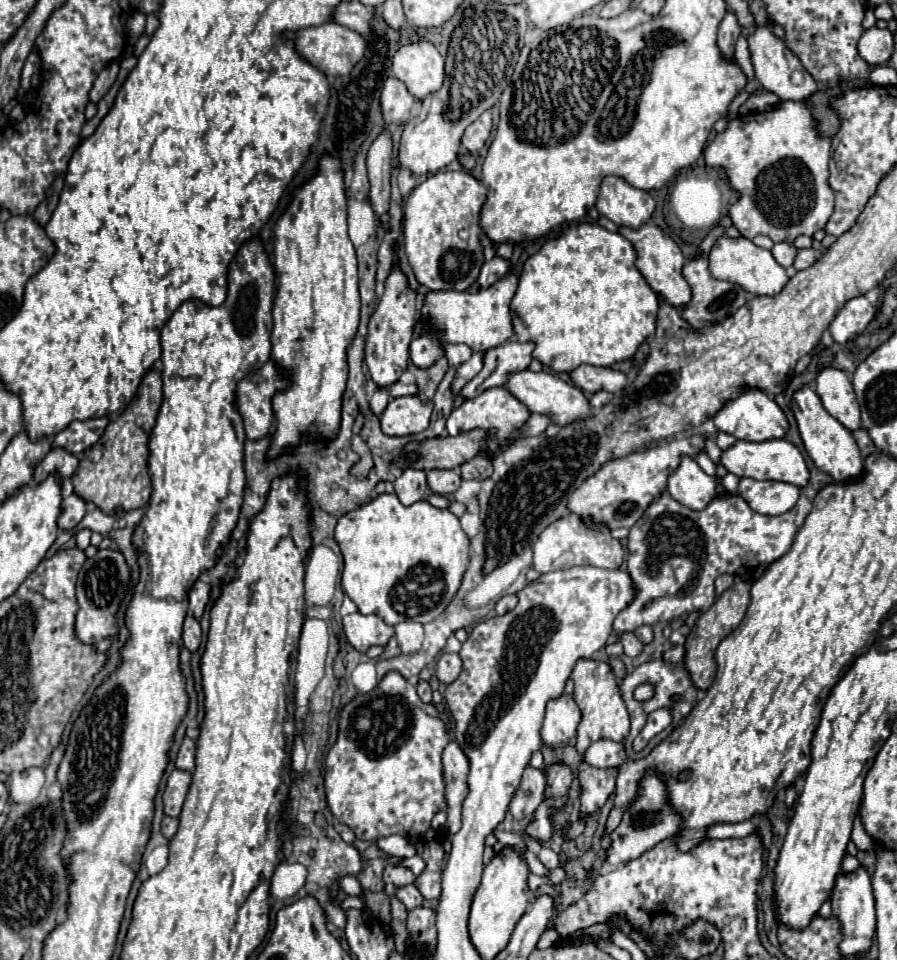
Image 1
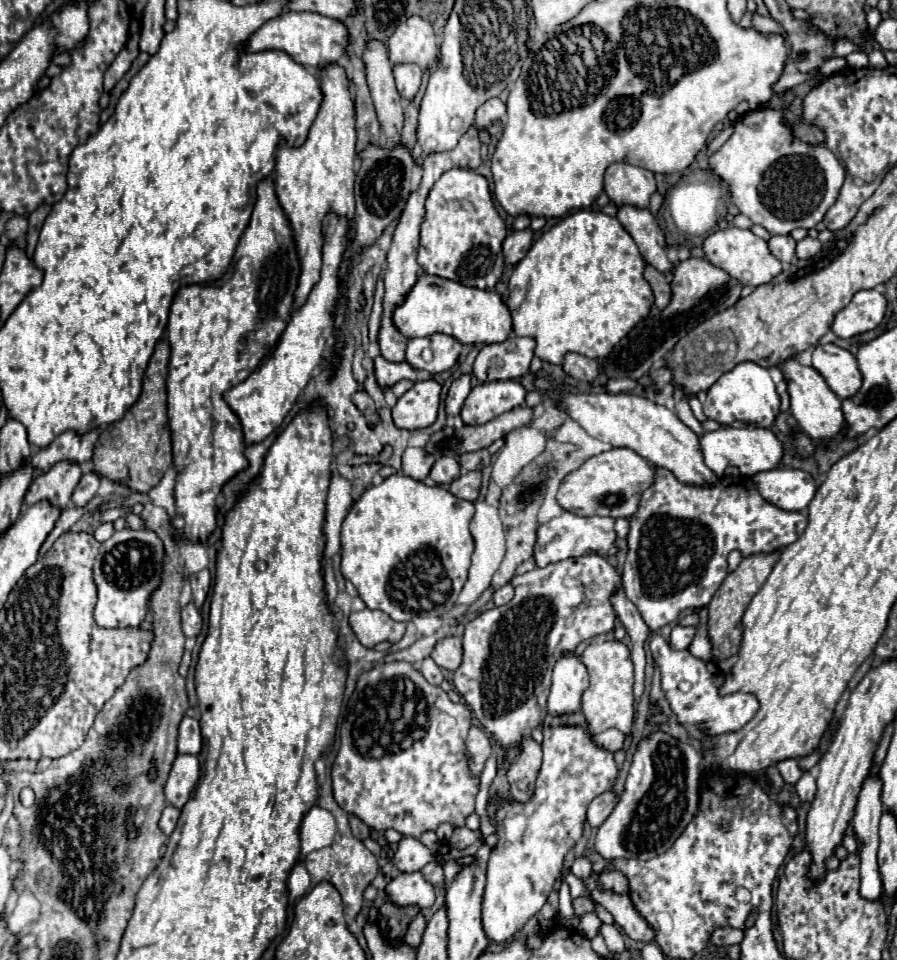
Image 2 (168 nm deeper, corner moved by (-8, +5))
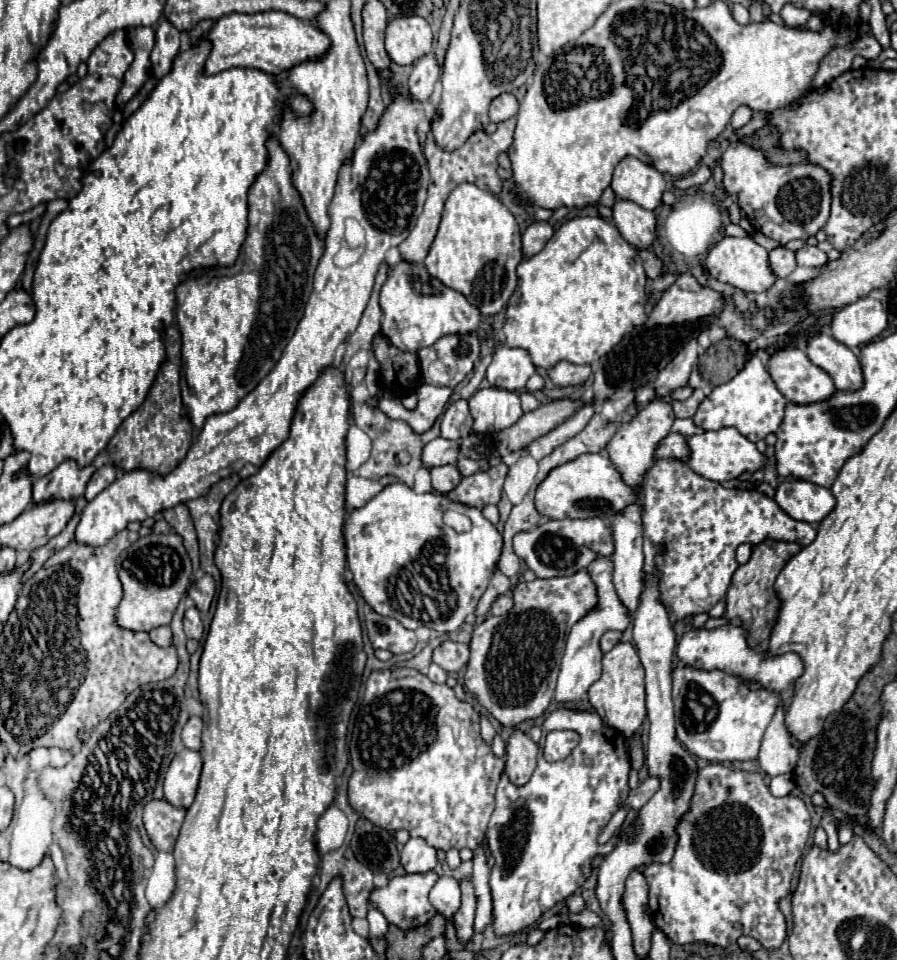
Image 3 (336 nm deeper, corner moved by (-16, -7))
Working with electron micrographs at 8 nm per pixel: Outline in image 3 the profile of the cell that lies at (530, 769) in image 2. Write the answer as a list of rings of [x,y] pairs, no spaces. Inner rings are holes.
[[[516,728],[506,744],[506,768],[504,768],[504,772],[514,784],[522,786],[530,780],[536,768],[536,754],[538,754],[536,742]]]

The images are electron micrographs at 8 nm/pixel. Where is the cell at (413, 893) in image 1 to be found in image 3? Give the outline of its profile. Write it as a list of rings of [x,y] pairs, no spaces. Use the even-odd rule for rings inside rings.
[[[426,872],[426,874],[404,874],[404,876],[390,876],[386,886],[382,888],[372,888],[372,892],[368,894],[368,900],[374,908],[378,908],[386,920],[394,926],[398,926],[400,930],[410,930],[410,928],[418,928],[424,926],[434,914],[434,906],[428,900],[428,892],[430,888],[436,884],[438,876],[434,872]]]

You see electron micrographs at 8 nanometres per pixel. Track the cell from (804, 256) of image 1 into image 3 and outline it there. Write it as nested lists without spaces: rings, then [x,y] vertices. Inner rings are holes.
[[[804,246],[796,250],[796,264],[798,266],[824,266],[826,254],[818,246]]]

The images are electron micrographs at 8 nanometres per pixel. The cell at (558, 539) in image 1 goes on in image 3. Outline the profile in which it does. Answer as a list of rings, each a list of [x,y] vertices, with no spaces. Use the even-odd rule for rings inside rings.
[[[584,518],[584,520],[550,520],[534,530],[518,532],[514,536],[514,552],[518,558],[526,562],[526,566],[538,578],[554,578],[554,576],[572,576],[578,570],[584,570],[598,556],[612,556],[614,540],[612,540],[612,524],[610,520],[600,518]]]

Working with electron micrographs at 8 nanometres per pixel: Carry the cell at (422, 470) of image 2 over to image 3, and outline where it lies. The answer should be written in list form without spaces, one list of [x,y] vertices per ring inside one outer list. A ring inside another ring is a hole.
[[[434,438],[432,442],[424,446],[422,462],[426,468],[434,468],[434,466],[442,466],[448,462],[456,462],[458,454],[460,454],[458,442],[446,440],[446,438]]]

